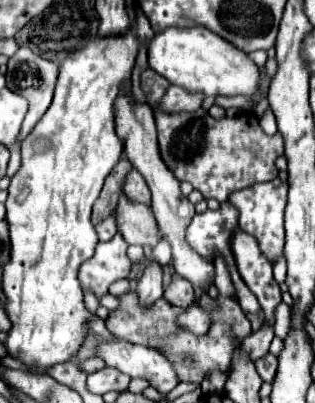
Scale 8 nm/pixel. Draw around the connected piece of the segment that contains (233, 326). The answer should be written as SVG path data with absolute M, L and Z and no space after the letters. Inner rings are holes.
M216 258L214 266L214 285L219 291L219 296L216 300L212 298L200 298L198 300L198 304L202 304L202 308L206 308L206 312L210 312L210 332L206 332L206 336L202 336L202 338L190 336L190 332L182 332L182 328L178 328L178 316L184 312L182 308L174 308L170 302L160 298L148 310L142 310L138 304L138 296L134 292L120 296L120 308L110 314L110 318L106 320L106 328L118 338L124 338L132 344L142 344L142 346L148 346L148 348L162 352L174 364L174 370L178 372L178 378L182 382L200 384L202 378L210 370L216 370L216 368L220 372L228 372L230 360L232 360L234 336L246 338L248 334L252 333L252 329L251 323L246 318L240 304L231 298L231 296L235 296L236 292L232 282L230 282L228 270L224 268L226 264L220 258Z

